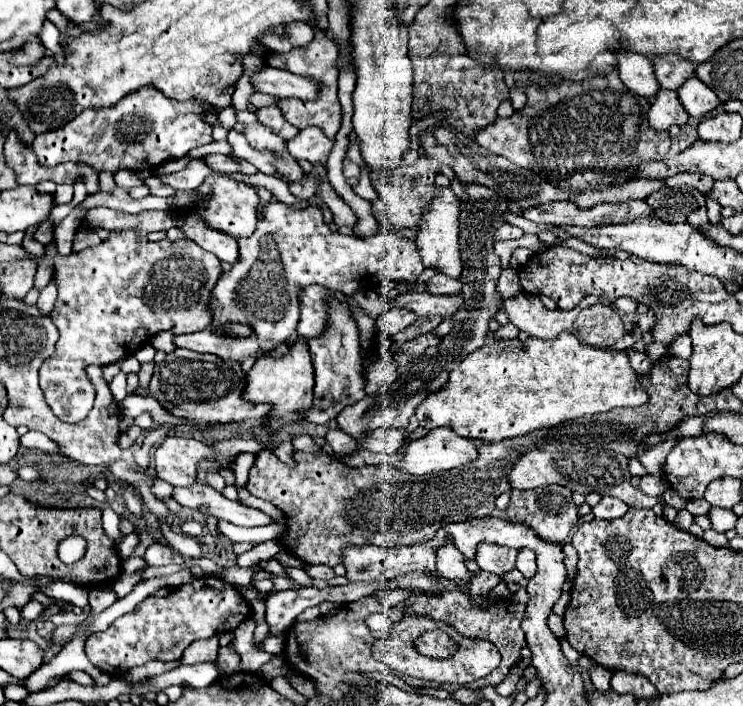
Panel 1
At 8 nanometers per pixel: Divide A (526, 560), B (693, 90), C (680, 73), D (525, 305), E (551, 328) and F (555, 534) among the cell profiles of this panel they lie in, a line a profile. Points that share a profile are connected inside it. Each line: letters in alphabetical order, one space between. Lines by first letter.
A
B
C
D E
F

